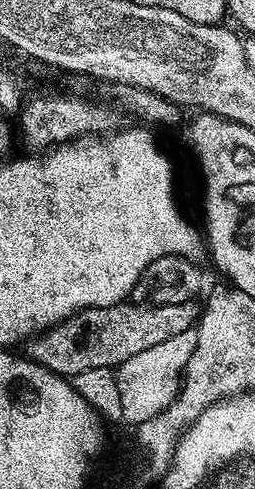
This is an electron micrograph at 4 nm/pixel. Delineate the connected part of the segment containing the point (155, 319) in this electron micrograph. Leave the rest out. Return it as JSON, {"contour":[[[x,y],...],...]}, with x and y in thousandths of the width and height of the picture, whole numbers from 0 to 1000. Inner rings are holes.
{"contour":[[[761,611],[710,622],[478,618],[349,630],[118,693],[114,730],[122,738],[251,769],[322,765],[349,753],[435,757],[506,736],[506,728],[537,728],[706,679],[753,673],[784,640],[784,624]]]}

